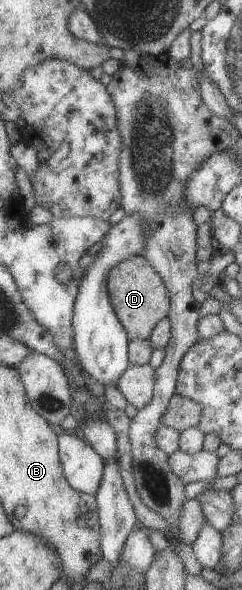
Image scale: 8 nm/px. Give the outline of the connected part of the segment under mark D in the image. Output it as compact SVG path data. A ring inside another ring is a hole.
M132 256L113 265L107 275L107 292L129 340L146 340L158 321L167 317L168 290L143 256Z

